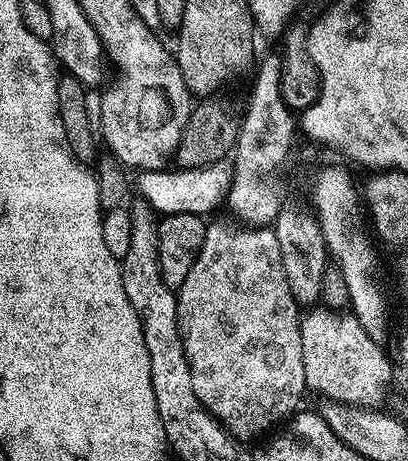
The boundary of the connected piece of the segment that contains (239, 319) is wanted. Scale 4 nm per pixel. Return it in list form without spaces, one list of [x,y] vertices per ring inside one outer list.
[[[223,220],[217,221],[216,224],[208,223],[205,230],[205,242],[197,254],[197,262],[193,262],[193,270],[189,270],[185,282],[181,282],[175,301],[177,302],[179,332],[183,335],[185,354],[191,367],[193,392],[207,407],[208,412],[235,437],[236,441],[244,442],[243,440],[255,440],[258,436],[266,437],[272,429],[282,425],[300,407],[299,399],[302,398],[303,392],[308,391],[308,386],[305,382],[305,362],[301,362],[301,330],[299,329],[301,304],[289,290],[289,282],[285,278],[285,266],[281,258],[281,246],[277,246],[277,234],[267,226],[235,224],[226,224]]]

